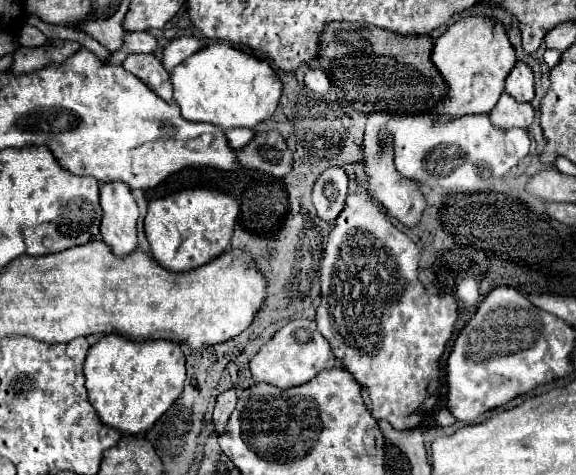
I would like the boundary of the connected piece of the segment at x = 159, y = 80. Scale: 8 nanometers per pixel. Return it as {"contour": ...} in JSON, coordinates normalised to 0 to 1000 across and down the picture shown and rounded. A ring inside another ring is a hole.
{"contour":[[[226,116],[212,141],[219,149],[226,149],[229,158],[236,158],[250,179],[257,179],[274,204],[281,204],[292,217],[300,215],[300,183],[295,173],[295,158],[285,137],[278,133],[278,124],[271,124],[267,116]]]}

